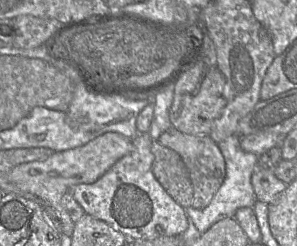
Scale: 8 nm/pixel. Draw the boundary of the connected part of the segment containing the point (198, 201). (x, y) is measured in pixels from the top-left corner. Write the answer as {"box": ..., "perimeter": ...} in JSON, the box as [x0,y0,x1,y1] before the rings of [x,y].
{"box":[158,127,226,209],"perimeter":[[[173,127],[162,133],[158,138],[158,142],[163,146],[174,150],[182,158],[189,172],[193,187],[193,200],[191,206],[196,209],[206,208],[221,187],[226,175],[225,160],[218,144],[214,142],[209,135],[185,134]]]}

